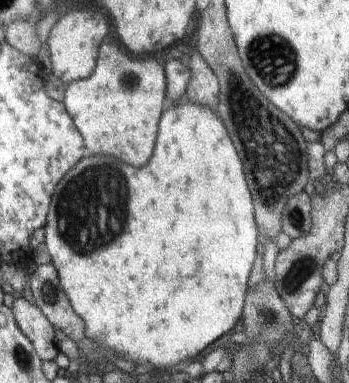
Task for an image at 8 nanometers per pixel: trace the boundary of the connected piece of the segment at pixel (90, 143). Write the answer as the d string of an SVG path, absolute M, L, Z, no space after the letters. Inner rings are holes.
M100 44L94 73L85 80L69 83L65 89L63 104L81 133L85 146L93 155L107 155L127 162L131 166L145 166L153 154L153 144L158 135L158 124L166 109L167 79L164 67L153 58L137 58L120 44Z

